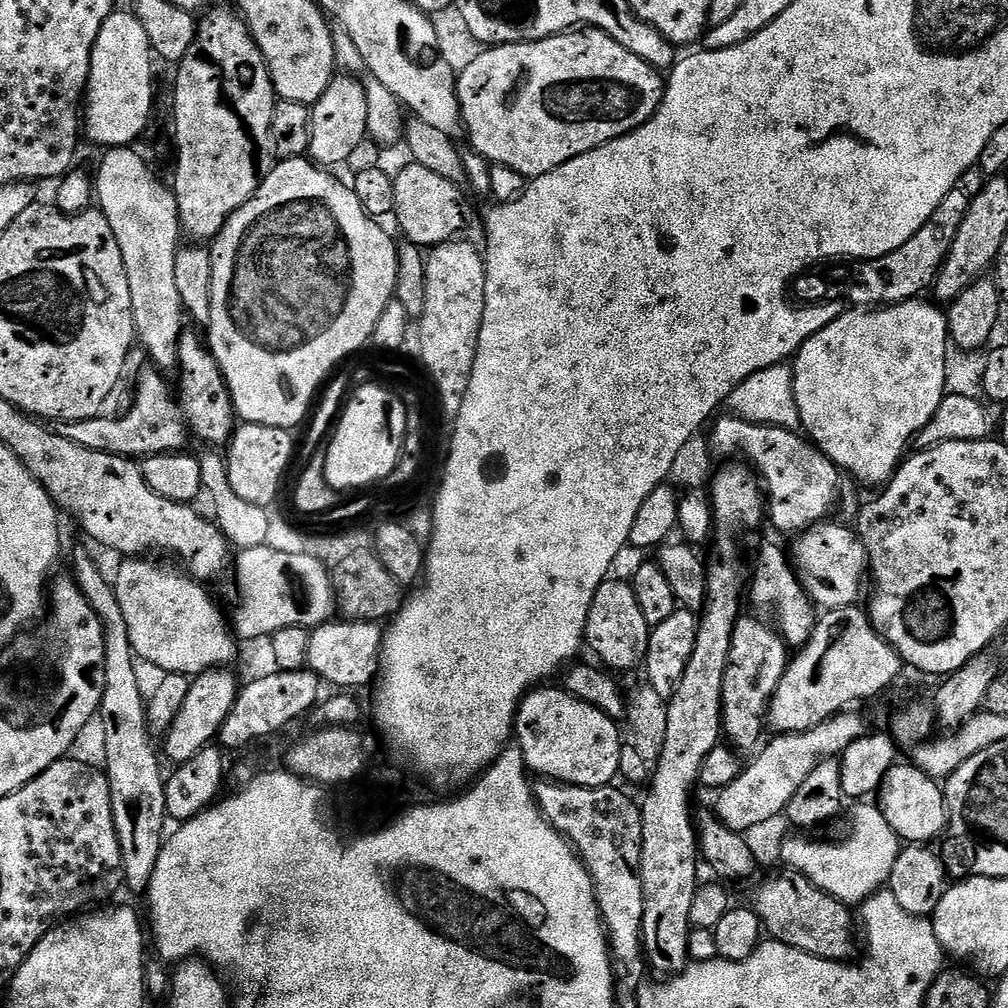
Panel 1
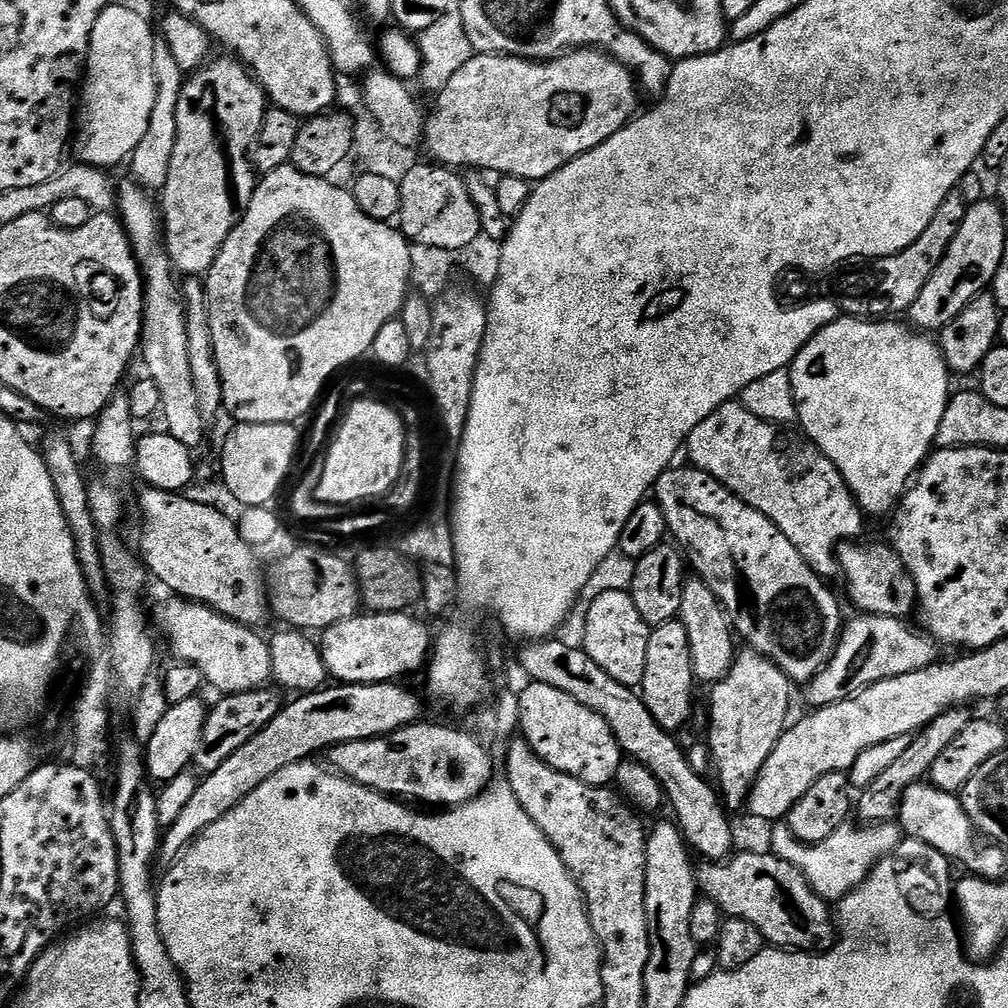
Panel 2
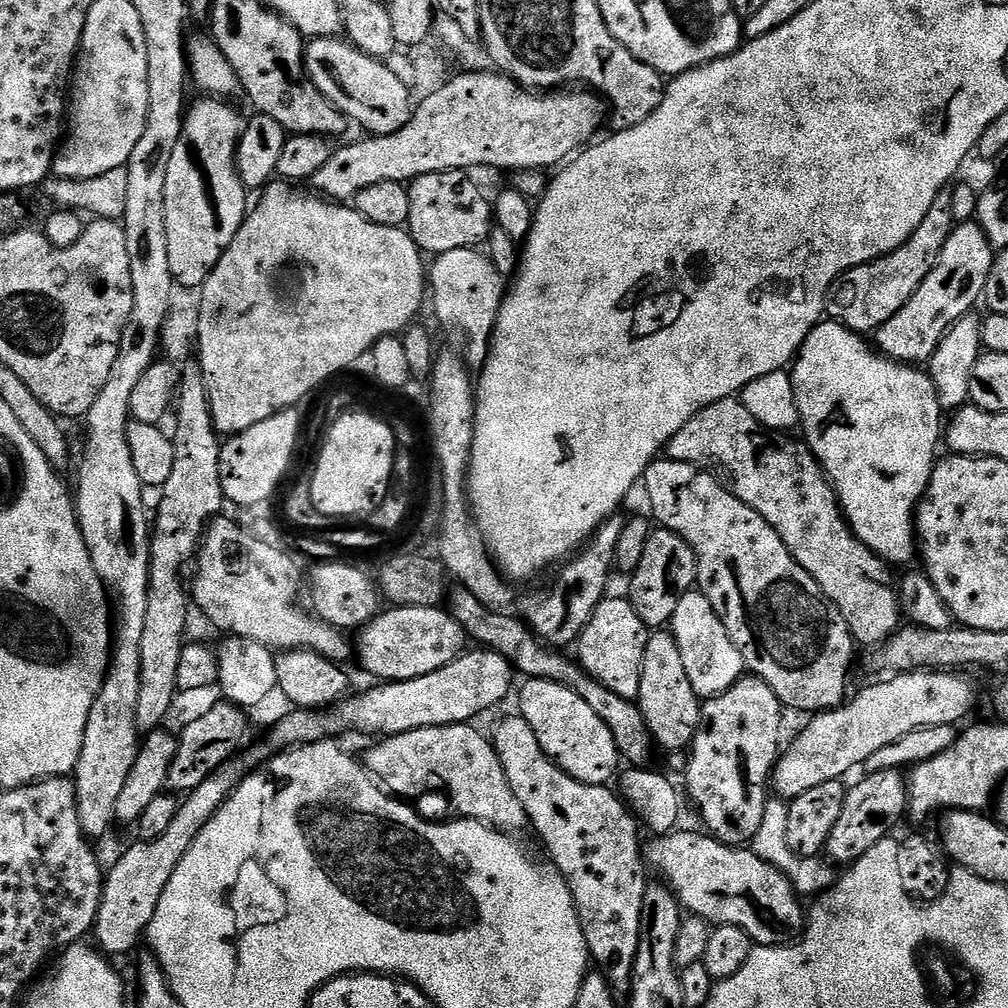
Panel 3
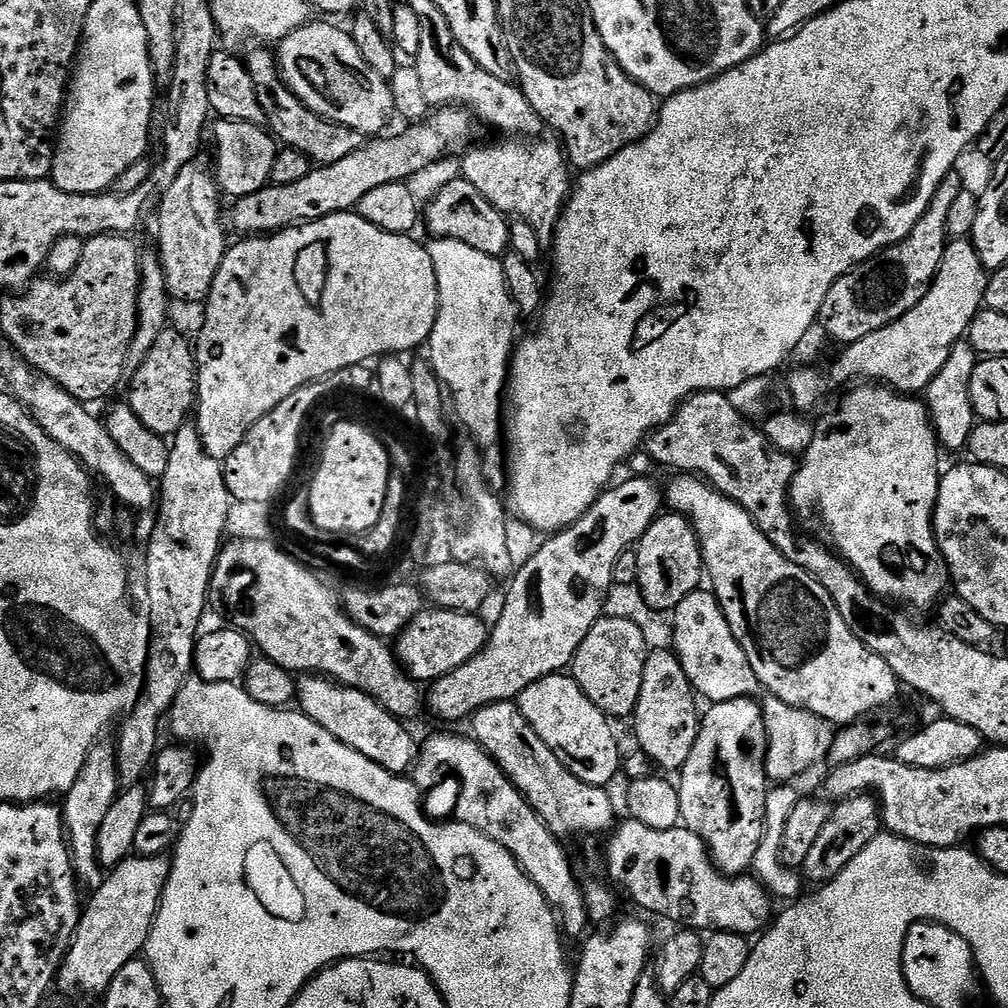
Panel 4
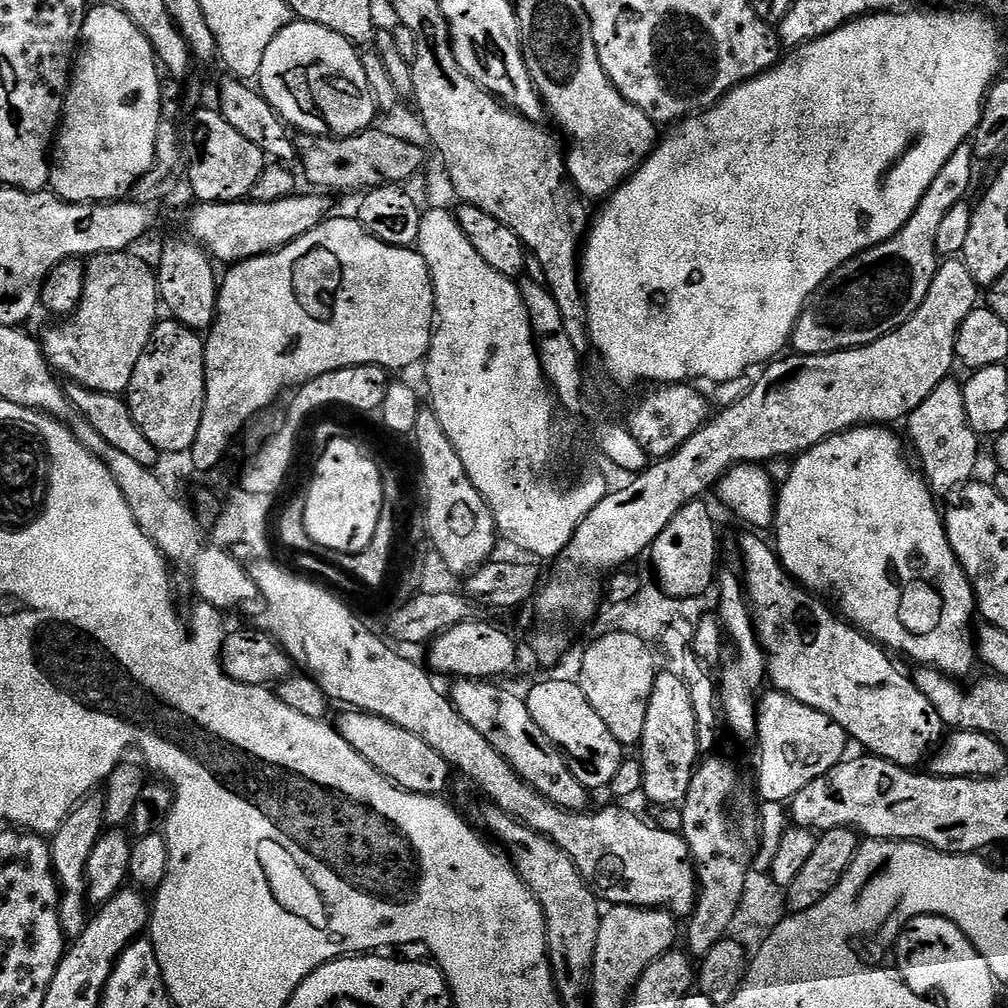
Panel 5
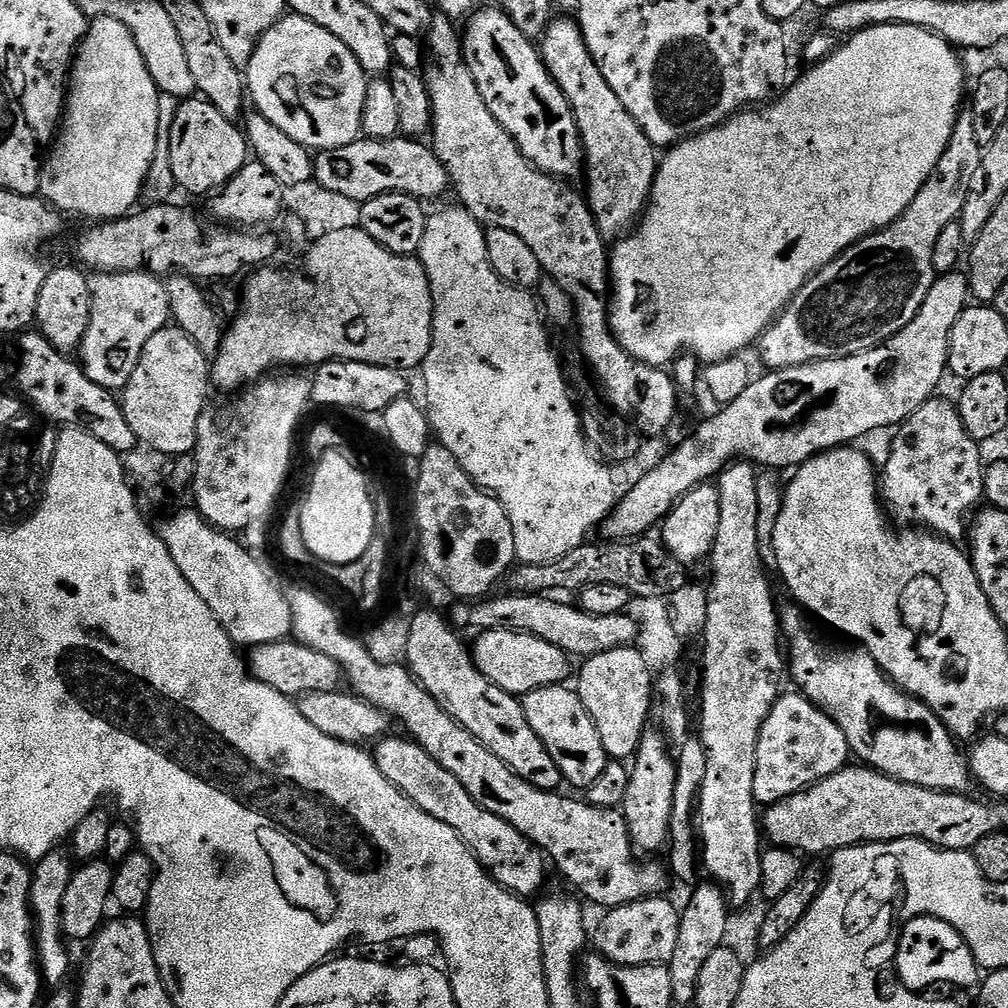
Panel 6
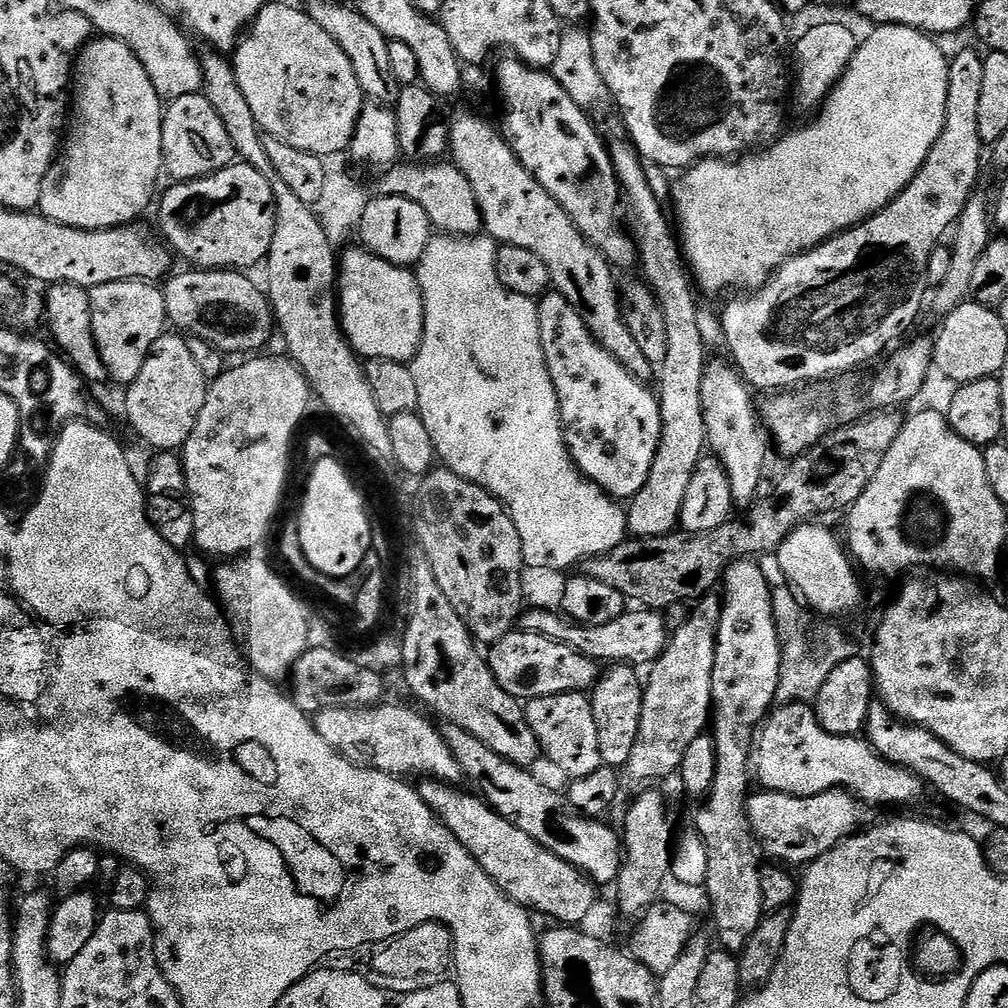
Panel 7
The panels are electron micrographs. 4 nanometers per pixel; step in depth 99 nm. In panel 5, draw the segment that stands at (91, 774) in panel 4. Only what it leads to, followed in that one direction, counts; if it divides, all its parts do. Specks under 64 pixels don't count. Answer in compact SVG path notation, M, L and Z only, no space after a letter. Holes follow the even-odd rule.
M92 794L81 800L76 805L76 809L64 819L59 830L51 833L50 836L52 869L56 872L57 882L60 883L60 921L65 937L69 941L79 938L90 919L90 905L88 903L90 850L94 850L98 838L104 831L106 831L104 801L99 795Z

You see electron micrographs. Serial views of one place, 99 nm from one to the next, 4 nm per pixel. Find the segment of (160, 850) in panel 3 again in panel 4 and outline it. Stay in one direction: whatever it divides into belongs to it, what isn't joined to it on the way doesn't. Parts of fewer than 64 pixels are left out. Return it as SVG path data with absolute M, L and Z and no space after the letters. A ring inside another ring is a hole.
M133 854L101 879L83 905L72 945L56 974L54 984L57 989L60 987L62 995L103 997L110 982L118 978L118 970L147 949L150 930L171 873L172 861L167 855Z

